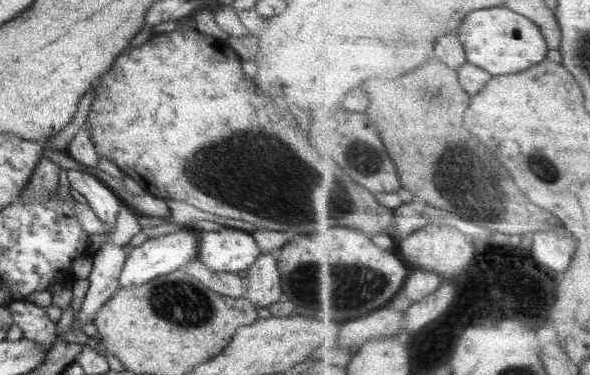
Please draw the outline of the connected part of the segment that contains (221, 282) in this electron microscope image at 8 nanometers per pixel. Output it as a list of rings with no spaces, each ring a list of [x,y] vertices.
[[[198,257],[181,270],[220,295],[231,298],[246,298],[245,279],[236,273],[213,271],[213,269],[207,268]]]

